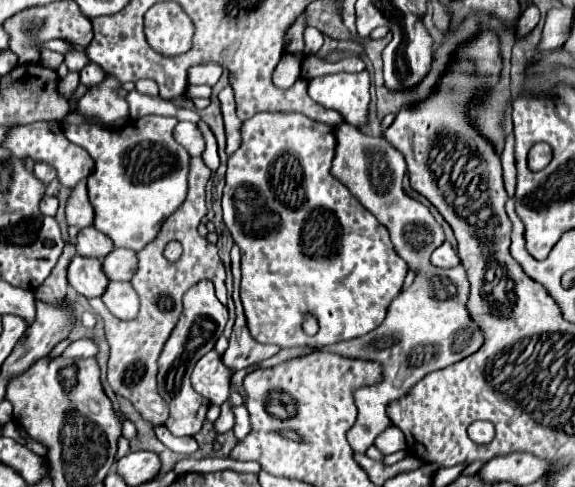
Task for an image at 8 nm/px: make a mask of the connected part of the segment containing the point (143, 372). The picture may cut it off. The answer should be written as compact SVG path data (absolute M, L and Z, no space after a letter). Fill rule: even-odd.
M191 157L187 199L173 213L173 217L167 217L167 221L161 225L159 237L155 237L155 241L145 245L143 251L137 251L139 267L135 271L135 277L131 279L131 285L137 291L139 301L141 301L139 315L133 321L119 321L117 317L111 315L100 298L88 300L93 311L97 315L101 315L101 319L105 323L105 337L107 337L107 343L111 347L109 371L107 371L107 381L109 381L111 389L117 395L129 399L133 403L133 407L143 415L143 419L153 423L153 425L163 425L167 415L169 415L167 403L157 393L155 375L157 375L157 359L159 359L159 353L163 349L163 343L167 341L171 329L175 327L175 323L183 311L183 305L181 305L183 293L193 283L197 283L201 279L211 279L215 285L215 291L217 291L217 299L221 303L227 303L225 265L219 259L217 247L213 243L209 243L205 237L201 237L197 231L201 217L207 213L205 183L207 183L209 175L211 175L211 171L203 163L203 159ZM171 239L177 239L183 245L183 255L175 263L171 263L163 257L163 249Z

